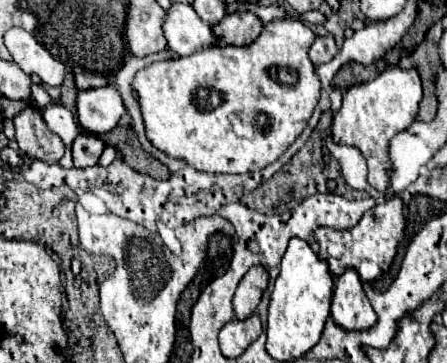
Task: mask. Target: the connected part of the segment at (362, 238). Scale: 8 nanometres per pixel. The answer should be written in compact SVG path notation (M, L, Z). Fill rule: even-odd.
M391 197L387 199L385 203L373 207L371 211L367 211L361 221L351 227L351 229L343 229L343 231L337 231L337 229L327 229L327 227L319 227L315 231L315 239L317 243L321 245L319 249L319 255L321 259L325 259L329 263L329 271L333 275L341 275L347 267L359 267L361 261L371 261L371 263L377 263L381 267L382 272L388 272L391 263L393 263L393 257L397 253L397 245L403 237L403 229L405 229L405 217L403 217L403 201L401 197ZM329 241L335 241L335 243L343 243L347 247L347 253L341 257L341 259L333 259L327 255L327 243Z

